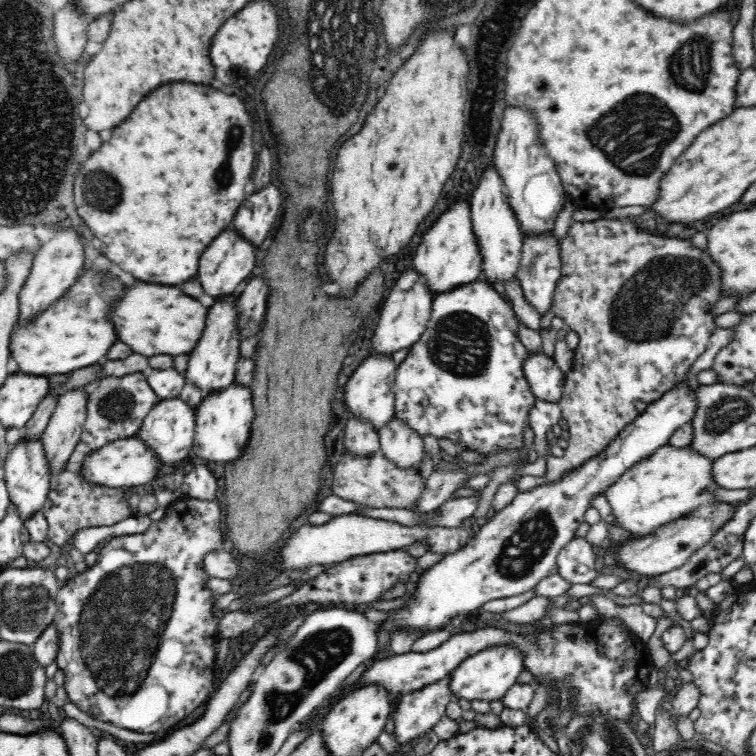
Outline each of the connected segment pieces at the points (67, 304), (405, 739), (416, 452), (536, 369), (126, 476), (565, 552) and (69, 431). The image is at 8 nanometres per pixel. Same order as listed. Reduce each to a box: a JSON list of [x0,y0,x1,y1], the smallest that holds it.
[[10,263,128,377],[391,676,452,747],[379,418,423,470],[523,353,566,404],[79,436,160,491],[557,538,598,584],[41,390,86,477]]

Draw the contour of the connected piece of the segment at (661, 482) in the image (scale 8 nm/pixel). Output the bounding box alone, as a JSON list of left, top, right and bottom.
[604,445,716,536]

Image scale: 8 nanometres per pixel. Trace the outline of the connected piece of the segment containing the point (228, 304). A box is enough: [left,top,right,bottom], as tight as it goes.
[183,292,240,395]

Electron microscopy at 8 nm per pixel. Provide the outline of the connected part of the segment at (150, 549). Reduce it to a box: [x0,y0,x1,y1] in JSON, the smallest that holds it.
[54,497,224,734]

